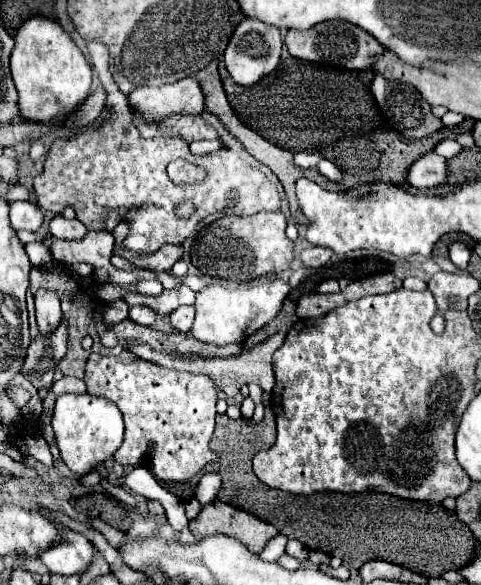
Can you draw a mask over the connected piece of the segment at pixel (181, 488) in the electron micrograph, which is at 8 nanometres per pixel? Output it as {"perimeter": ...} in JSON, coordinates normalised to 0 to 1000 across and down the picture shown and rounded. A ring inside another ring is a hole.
{"perimeter":[[[401,815],[397,822],[385,822],[385,826],[347,826],[347,839],[368,846],[380,860],[389,860],[405,846],[410,826],[414,826],[414,815]]]}

